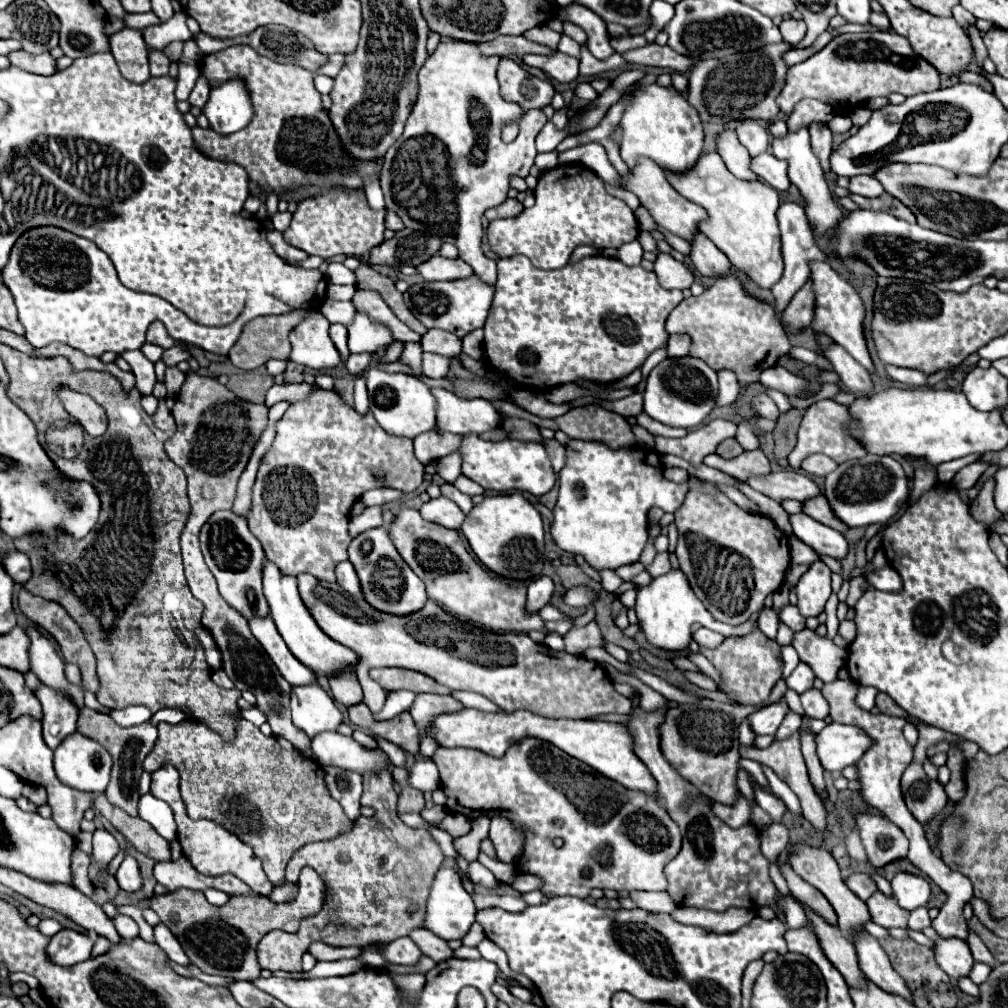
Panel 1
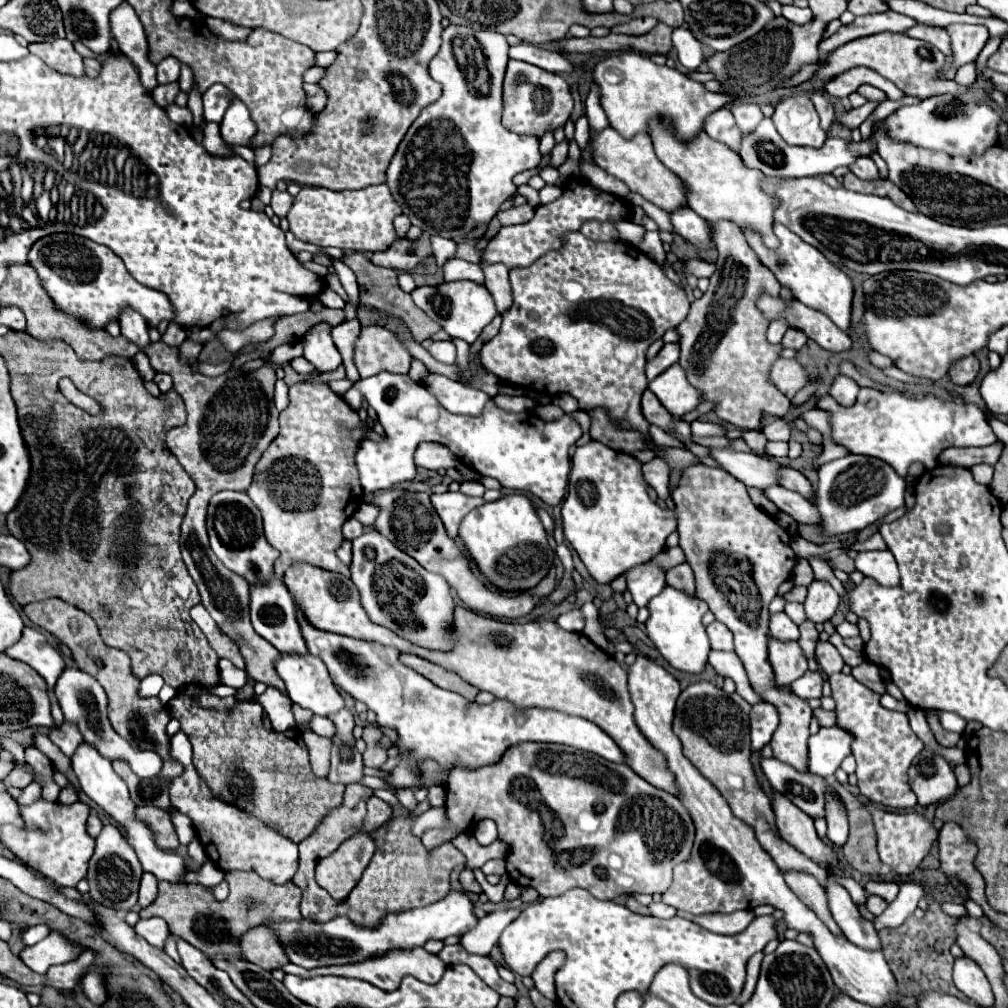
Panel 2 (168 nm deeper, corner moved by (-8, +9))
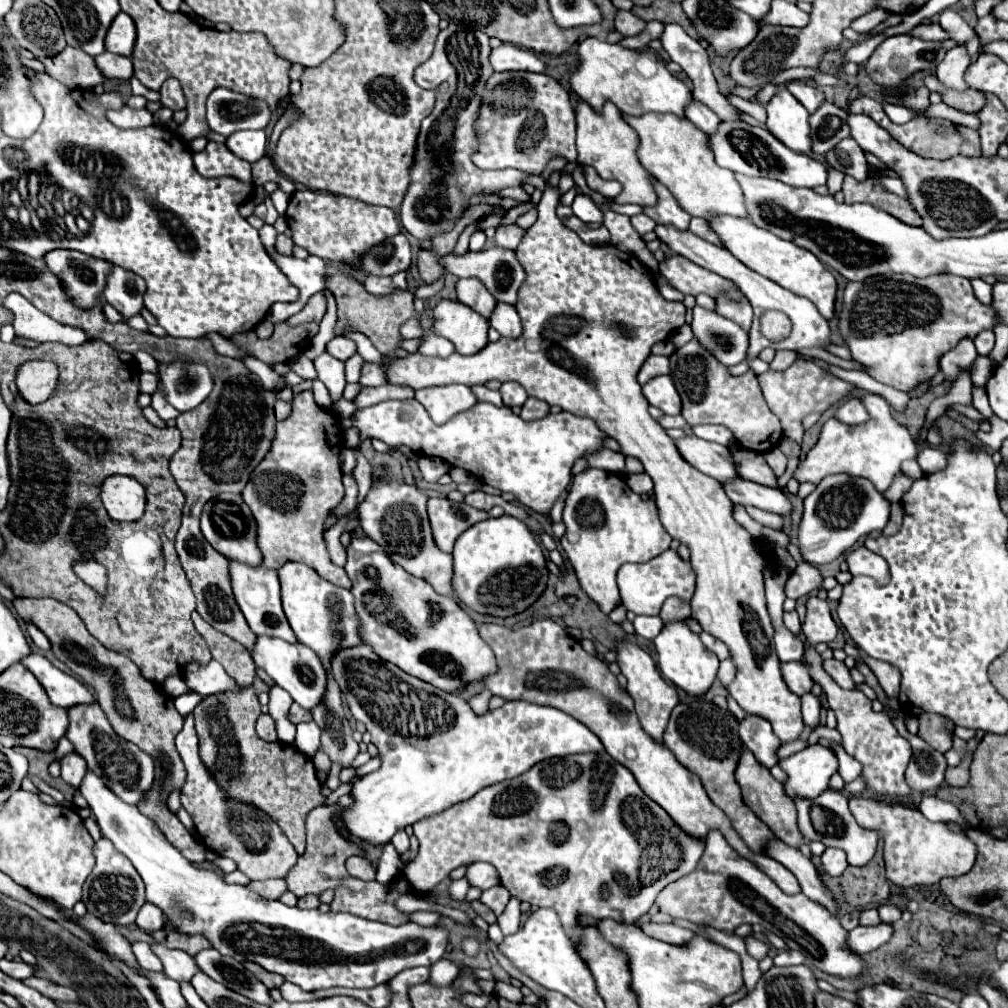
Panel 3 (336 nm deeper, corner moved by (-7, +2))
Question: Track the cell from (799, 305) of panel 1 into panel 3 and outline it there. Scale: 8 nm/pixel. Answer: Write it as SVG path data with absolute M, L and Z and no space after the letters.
M779 350L773 358L773 362L769 364L771 370L787 370L793 362L795 362L797 354L795 352L789 352L789 350Z

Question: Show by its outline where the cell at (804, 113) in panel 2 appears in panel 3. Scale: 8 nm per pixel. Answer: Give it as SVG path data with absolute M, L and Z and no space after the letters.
M781 88L775 92L771 102L765 106L767 110L767 128L773 136L777 136L791 150L805 154L811 152L811 136L809 136L809 112L801 106L789 90Z

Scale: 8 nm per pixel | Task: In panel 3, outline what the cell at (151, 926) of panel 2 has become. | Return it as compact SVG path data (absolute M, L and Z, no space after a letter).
M153 944L151 950L159 956L159 960L163 962L163 972L167 978L175 980L175 982L191 982L191 978L195 976L195 972L199 972L199 966L195 966L195 960L181 950L169 950L163 944Z

